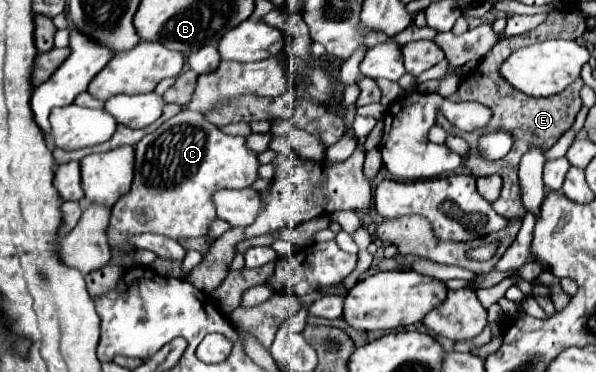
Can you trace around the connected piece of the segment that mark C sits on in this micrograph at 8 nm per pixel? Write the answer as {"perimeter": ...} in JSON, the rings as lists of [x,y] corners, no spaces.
{"perimeter":[[[178,112],[136,144],[134,182],[112,208],[110,246],[128,248],[128,238],[142,232],[164,234],[174,240],[208,234],[210,222],[216,220],[212,194],[222,188],[248,188],[258,180],[258,166],[256,152],[244,146],[242,136],[224,134],[198,112]]]}

